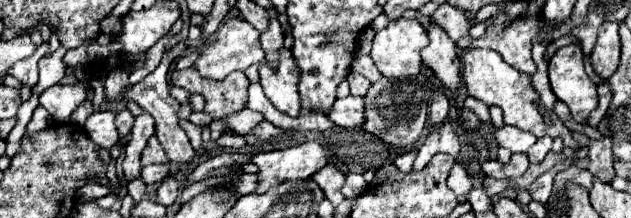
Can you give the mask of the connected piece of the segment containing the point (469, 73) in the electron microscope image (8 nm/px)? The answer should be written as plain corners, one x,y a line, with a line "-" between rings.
460,49
460,61
462,61
462,81
468,89
470,97
476,97
480,101
484,101
486,105
496,105
502,109
504,113
504,123
506,125
514,125
522,131
530,131
536,137
562,137
566,147
576,147
570,131
566,129
564,123
560,123
556,119
556,123
552,127
548,127
542,119
542,115
536,111
536,107
532,105
532,101
536,99
536,93
532,91
532,85
528,83
530,75
522,75
520,71
516,71
514,67
510,67
500,53
496,53
494,49

